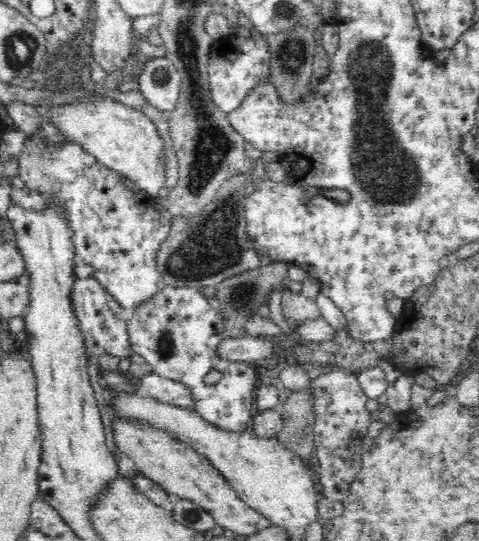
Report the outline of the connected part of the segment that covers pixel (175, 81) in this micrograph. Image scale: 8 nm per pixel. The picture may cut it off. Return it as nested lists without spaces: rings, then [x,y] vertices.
[[[166,57],[154,58],[144,63],[139,74],[139,92],[149,105],[162,112],[178,106],[182,92],[181,71]]]

